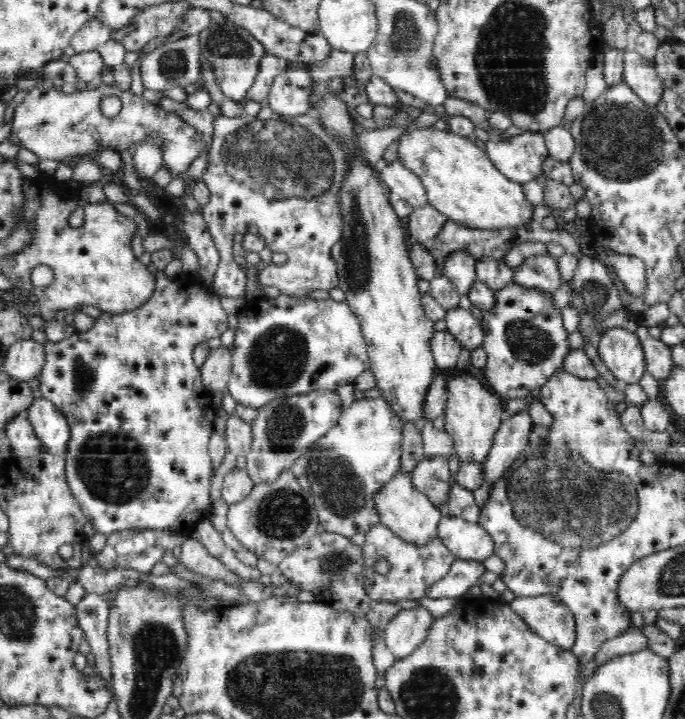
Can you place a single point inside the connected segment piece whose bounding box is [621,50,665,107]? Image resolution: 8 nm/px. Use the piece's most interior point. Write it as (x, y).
(639, 73)

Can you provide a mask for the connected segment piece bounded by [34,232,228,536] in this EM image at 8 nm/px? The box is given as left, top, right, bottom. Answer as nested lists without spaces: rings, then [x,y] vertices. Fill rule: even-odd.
[[[136,234],[132,237],[131,249],[136,258],[144,265],[148,272],[154,275],[155,288],[148,302],[141,307],[123,313],[109,313],[101,311],[92,328],[85,332],[75,333],[72,338],[63,339],[56,343],[44,344],[45,362],[38,374],[34,386],[42,393],[44,399],[50,400],[58,411],[69,421],[71,436],[65,458],[65,474],[74,498],[80,503],[84,516],[94,525],[98,533],[106,536],[117,531],[153,530],[180,532],[182,524],[198,524],[204,518],[204,510],[211,506],[210,478],[213,475],[211,458],[208,453],[210,437],[215,431],[214,418],[216,408],[211,396],[206,396],[208,388],[204,386],[200,369],[196,366],[193,350],[200,342],[208,342],[210,338],[218,338],[228,330],[228,314],[220,303],[220,296],[210,288],[192,286],[192,296],[188,300],[176,300],[178,284],[174,284],[164,271],[152,264],[151,254],[147,253],[142,245],[142,237]]]

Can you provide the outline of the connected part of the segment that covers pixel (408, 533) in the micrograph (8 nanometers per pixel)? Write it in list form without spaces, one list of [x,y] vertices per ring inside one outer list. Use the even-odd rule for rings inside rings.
[[[401,470],[396,472],[394,479],[386,482],[374,496],[374,507],[380,515],[380,523],[392,530],[402,540],[424,547],[427,543],[438,539],[438,530],[440,528],[443,514],[439,508],[436,508],[430,499],[414,488],[411,481],[412,474],[408,475]]]

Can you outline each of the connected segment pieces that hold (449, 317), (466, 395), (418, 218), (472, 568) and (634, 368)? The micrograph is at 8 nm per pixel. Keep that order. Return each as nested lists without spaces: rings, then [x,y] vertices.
[[[450,308],[446,311],[446,330],[456,337],[466,350],[473,351],[474,348],[482,347],[485,332],[482,330],[481,320],[474,317],[470,310]]]
[[[468,372],[448,376],[446,390],[447,402],[443,413],[446,420],[445,432],[453,439],[453,447],[460,462],[484,464],[493,448],[493,437],[497,435],[506,417],[504,400],[486,389],[480,380]]]
[[[430,204],[419,209],[413,209],[413,213],[408,218],[410,242],[424,244],[426,242],[430,244],[432,239],[438,236],[448,219],[446,215],[443,215],[442,212]]]
[[[456,559],[450,568],[450,572],[437,580],[425,595],[428,598],[456,598],[468,596],[468,590],[476,584],[476,581],[484,574],[487,568],[481,561]]]
[[[608,328],[596,343],[598,353],[621,386],[640,382],[646,373],[645,352],[639,338],[624,328]]]

